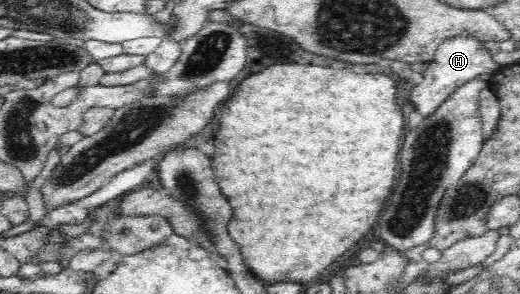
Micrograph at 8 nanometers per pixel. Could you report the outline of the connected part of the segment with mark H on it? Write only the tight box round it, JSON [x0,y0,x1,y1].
[410,37,500,119]

